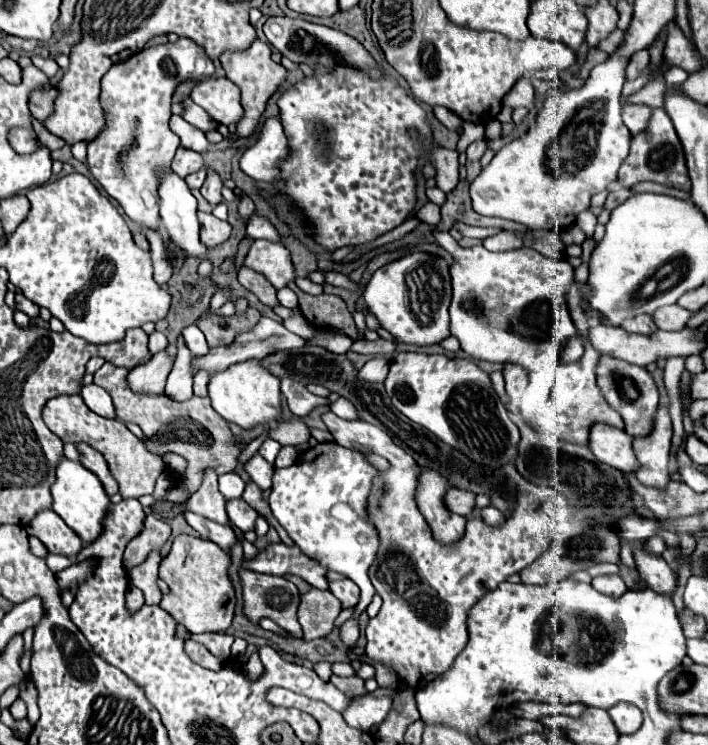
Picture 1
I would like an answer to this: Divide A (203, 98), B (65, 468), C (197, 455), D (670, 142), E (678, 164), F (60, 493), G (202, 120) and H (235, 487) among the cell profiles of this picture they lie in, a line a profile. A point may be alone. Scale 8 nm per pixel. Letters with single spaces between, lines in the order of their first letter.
A
B F
C
D E
G
H

